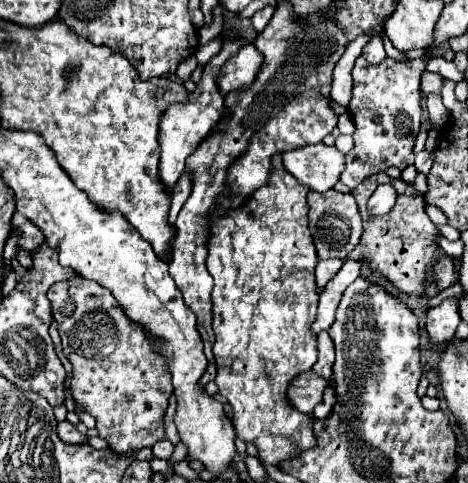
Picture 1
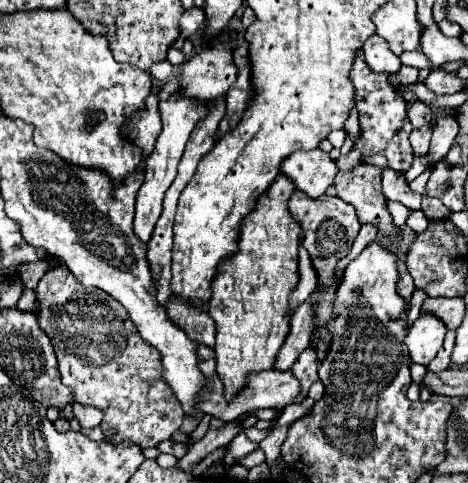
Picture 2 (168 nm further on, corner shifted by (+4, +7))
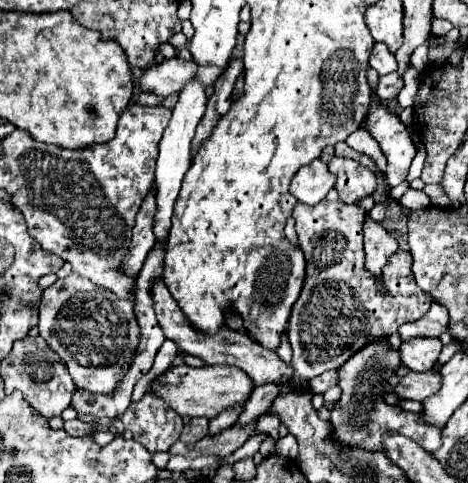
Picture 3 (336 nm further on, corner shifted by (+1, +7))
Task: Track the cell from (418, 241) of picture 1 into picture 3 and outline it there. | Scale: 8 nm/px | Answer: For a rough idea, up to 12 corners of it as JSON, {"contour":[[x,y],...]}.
{"contour":[[335,157],[337,193],[347,205],[373,195],[377,177],[353,159]]}

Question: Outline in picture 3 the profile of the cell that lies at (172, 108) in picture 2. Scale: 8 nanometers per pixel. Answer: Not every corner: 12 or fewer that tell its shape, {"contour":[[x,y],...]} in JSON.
{"contour":[[155,185],[137,213],[123,269],[137,275],[155,245]]}

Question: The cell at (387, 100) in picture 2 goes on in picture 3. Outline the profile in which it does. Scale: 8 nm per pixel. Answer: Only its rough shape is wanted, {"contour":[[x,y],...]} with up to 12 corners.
{"contour":[[367,69],[371,107],[363,127],[387,157],[387,183],[405,181],[415,145],[399,115],[375,97]]}

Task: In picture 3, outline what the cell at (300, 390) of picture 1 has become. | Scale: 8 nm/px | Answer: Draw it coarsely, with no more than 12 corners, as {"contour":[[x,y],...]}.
{"contour":[[227,365],[171,367],[153,389],[179,415],[215,419],[253,381]]}

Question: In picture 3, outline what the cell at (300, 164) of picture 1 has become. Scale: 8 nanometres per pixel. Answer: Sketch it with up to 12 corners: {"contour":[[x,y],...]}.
{"contour":[[319,157],[301,167],[291,193],[315,205],[335,187]]}

